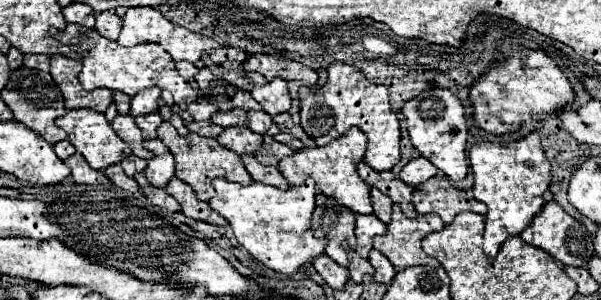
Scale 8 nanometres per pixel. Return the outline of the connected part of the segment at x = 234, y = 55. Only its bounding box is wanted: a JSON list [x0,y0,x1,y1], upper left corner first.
[222,47,248,69]

